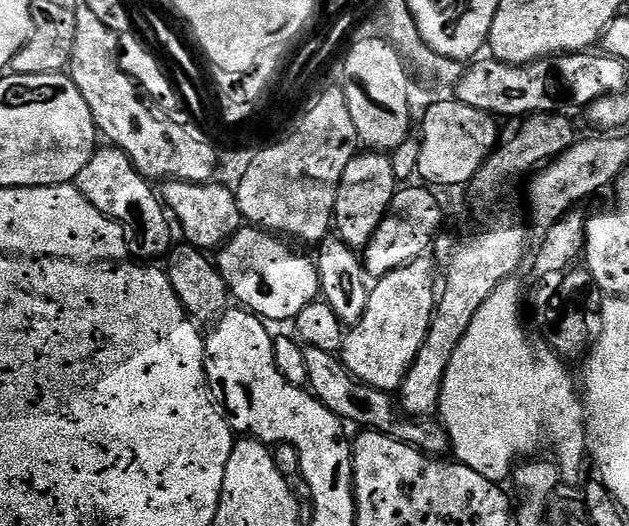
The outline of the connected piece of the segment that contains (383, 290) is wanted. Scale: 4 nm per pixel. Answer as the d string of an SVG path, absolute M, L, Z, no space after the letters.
M423 256L373 283L368 308L362 319L349 327L342 345L342 363L353 378L359 378L372 388L401 391L406 373L418 359L435 313L434 262L430 256Z

